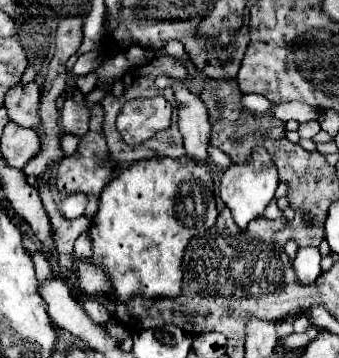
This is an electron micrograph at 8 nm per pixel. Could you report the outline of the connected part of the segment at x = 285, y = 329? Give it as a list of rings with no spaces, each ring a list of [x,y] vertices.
[[[290,314],[286,319],[275,323],[278,338],[284,338],[293,333],[293,323],[297,314]]]

